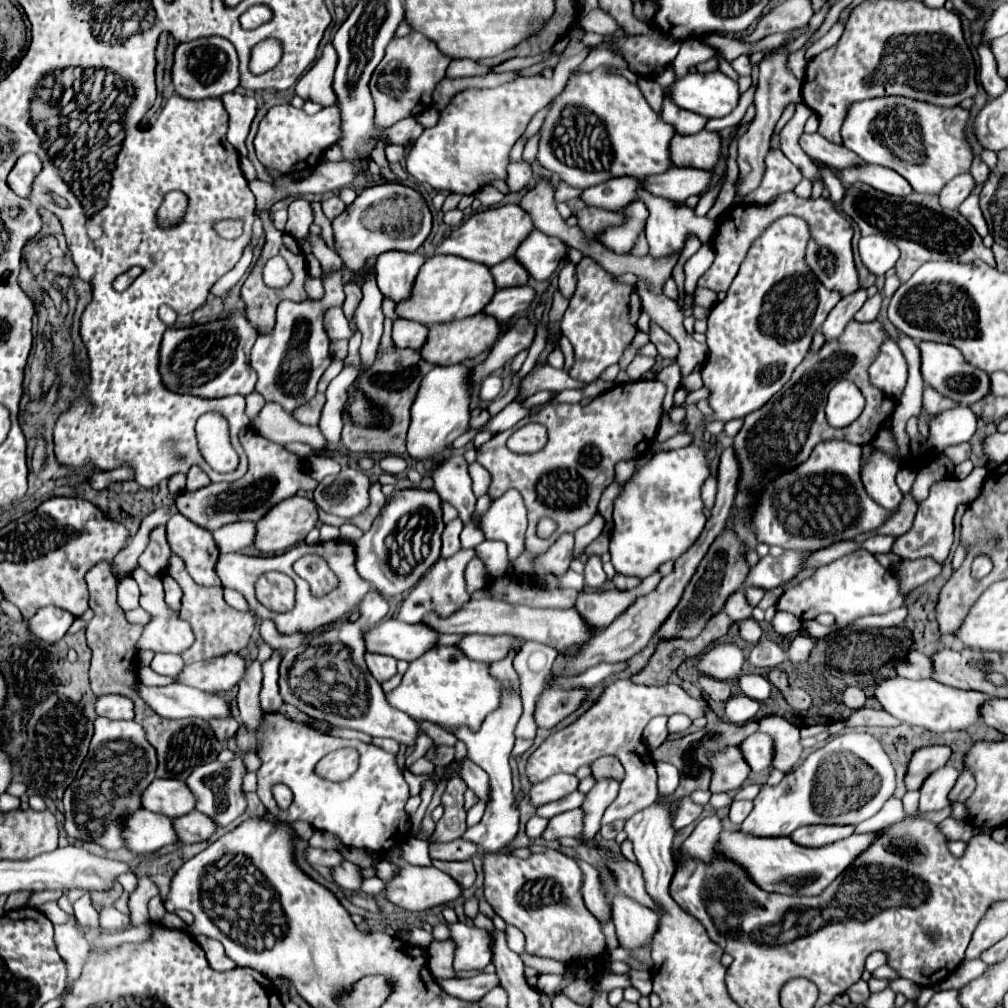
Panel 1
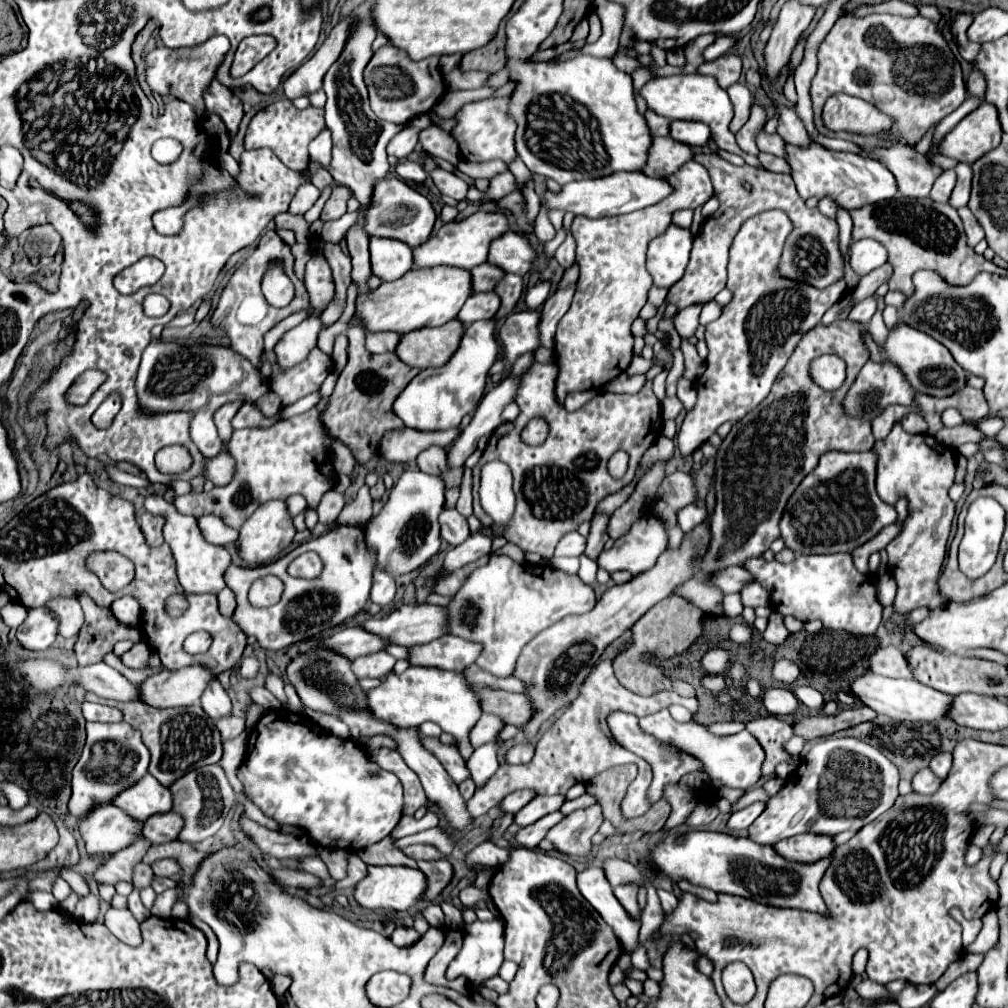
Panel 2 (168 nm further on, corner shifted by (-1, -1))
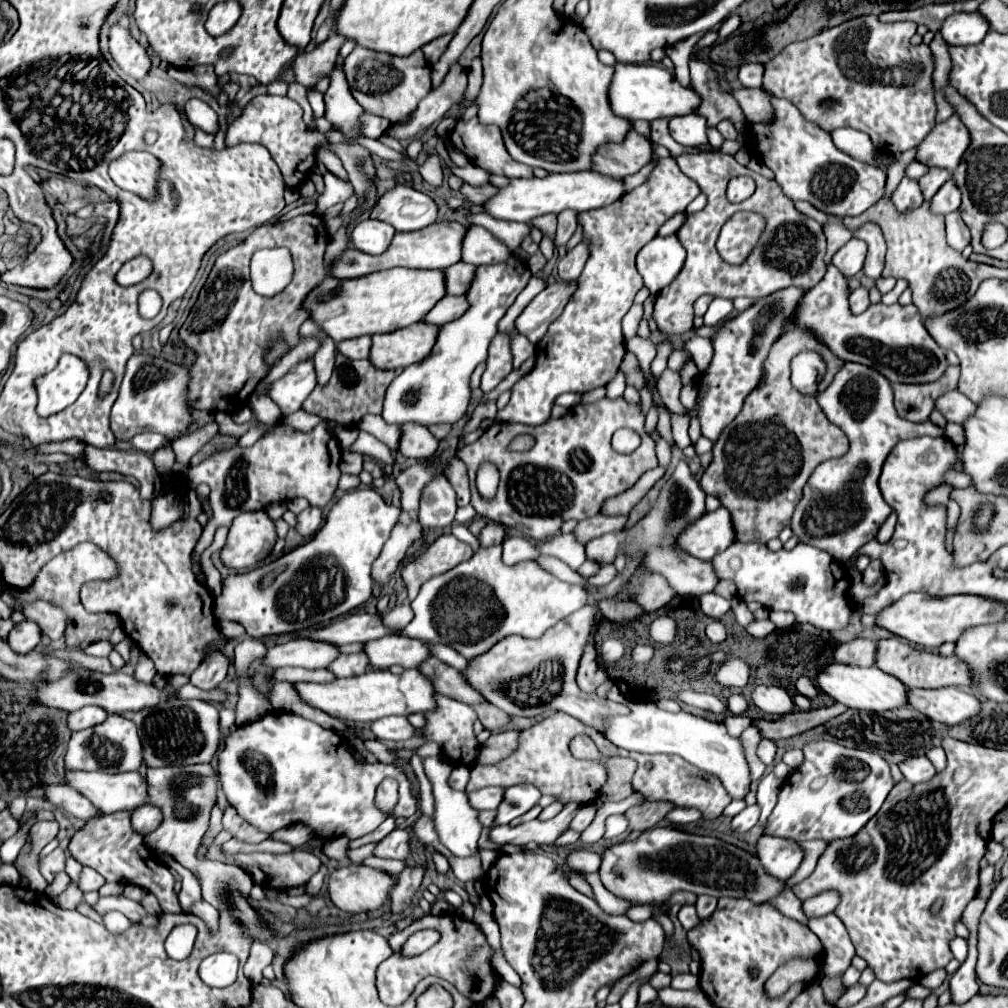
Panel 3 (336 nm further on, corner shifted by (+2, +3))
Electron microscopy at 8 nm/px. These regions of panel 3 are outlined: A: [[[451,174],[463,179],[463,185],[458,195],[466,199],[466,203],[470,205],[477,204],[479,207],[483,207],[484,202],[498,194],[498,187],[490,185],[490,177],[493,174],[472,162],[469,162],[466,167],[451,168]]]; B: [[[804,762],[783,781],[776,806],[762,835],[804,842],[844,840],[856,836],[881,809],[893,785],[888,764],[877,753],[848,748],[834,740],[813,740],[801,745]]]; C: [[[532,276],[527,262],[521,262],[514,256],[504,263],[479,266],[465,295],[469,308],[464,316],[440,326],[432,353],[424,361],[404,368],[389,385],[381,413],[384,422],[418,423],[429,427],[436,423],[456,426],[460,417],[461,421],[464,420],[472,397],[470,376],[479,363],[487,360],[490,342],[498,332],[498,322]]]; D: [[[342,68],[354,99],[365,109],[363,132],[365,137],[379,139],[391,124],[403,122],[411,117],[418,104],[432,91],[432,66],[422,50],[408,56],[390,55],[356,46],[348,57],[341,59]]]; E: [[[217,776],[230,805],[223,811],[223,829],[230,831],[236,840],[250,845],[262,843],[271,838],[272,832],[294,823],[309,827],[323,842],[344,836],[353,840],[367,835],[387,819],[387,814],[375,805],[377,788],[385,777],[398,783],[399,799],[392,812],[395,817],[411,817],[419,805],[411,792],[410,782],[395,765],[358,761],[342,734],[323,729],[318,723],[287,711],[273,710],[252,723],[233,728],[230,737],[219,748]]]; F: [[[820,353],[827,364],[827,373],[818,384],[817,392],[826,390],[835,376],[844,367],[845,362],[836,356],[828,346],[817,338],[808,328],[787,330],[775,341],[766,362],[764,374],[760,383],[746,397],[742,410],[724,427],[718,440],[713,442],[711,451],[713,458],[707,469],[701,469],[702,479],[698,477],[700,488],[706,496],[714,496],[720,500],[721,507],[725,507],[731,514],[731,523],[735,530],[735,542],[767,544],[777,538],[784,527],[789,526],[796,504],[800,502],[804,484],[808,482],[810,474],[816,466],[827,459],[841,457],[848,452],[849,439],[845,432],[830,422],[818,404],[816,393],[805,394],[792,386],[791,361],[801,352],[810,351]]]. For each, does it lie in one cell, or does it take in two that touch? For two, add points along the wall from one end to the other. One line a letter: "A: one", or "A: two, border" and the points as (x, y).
A: two, border (463, 182), (467, 181), (472, 185), (489, 184)
B: one
C: one
D: two, border (365, 113), (383, 116), (391, 123)
E: two, border (230, 806), (249, 823), (270, 834)
F: one

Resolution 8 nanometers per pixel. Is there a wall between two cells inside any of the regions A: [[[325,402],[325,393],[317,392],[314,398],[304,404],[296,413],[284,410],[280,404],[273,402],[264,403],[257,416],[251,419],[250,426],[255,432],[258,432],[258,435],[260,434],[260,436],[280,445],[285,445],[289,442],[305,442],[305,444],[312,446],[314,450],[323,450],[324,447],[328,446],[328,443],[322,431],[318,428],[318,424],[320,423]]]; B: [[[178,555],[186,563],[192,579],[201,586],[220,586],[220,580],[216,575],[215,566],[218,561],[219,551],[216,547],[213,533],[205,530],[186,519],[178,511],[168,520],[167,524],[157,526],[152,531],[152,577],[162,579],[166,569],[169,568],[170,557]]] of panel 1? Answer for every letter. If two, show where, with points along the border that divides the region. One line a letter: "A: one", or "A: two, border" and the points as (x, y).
A: two, border (293, 413), (292, 415), (302, 423), (317, 426)
B: two, border (165, 525), (167, 544), (173, 554)

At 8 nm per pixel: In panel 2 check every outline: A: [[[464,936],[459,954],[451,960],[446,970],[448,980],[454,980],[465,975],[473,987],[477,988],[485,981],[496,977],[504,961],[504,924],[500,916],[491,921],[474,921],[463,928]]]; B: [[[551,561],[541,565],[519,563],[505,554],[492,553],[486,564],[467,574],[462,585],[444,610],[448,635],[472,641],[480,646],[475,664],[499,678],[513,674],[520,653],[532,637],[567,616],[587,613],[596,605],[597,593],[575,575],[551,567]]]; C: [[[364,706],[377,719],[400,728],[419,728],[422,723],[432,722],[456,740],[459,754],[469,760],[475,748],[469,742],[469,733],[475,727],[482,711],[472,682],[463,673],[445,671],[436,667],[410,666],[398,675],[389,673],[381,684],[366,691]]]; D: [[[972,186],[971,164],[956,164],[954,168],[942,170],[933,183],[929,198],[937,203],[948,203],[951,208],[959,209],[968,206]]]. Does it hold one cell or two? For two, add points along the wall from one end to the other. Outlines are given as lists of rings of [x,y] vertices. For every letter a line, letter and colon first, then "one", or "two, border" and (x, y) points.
A: one
B: one
C: one
D: two, border (954, 168), (955, 182), (948, 197), (948, 202)

